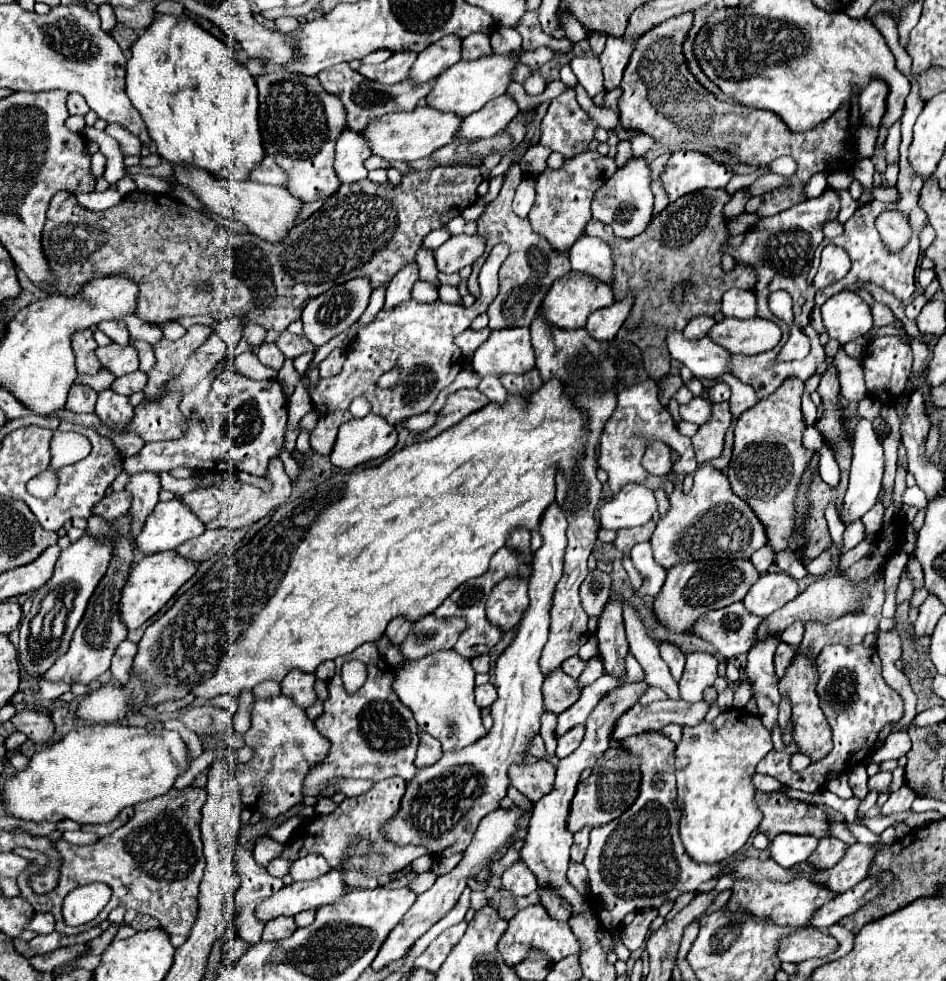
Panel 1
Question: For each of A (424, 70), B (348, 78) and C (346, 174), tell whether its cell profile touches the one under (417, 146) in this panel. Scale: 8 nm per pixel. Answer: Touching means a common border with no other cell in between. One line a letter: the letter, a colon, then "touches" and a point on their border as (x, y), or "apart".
A: apart
B: touches (390, 113)
C: touches (369, 142)

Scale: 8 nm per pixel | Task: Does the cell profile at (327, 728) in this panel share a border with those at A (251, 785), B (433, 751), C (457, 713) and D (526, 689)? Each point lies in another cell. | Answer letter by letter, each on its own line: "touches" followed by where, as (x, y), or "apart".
A: touches (320, 761)
B: touches (416, 751)
C: touches (402, 701)
D: touches (414, 777)

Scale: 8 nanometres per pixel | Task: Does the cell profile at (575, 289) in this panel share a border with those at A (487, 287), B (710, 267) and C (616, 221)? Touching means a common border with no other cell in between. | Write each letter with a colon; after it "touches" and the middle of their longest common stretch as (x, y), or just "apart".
A: apart
B: touches (612, 292)
C: apart

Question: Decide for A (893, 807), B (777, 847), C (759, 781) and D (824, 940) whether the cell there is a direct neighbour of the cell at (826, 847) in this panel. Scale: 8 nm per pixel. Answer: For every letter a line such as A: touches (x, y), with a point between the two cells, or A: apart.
A: apart
B: touches (815, 850)
C: apart
D: apart

